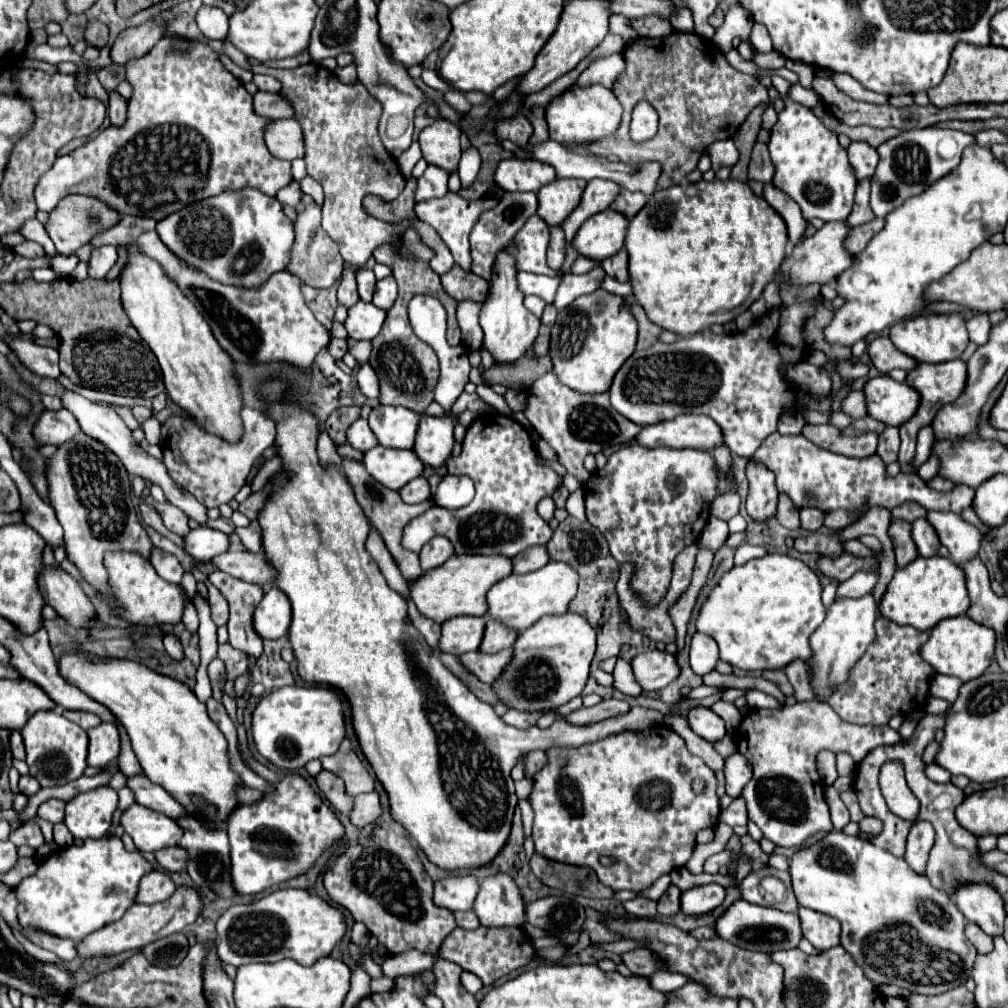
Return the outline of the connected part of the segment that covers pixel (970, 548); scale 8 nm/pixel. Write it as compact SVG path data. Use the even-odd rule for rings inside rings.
M929 511L927 519L935 527L939 539L941 539L941 545L945 545L949 549L955 565L963 565L979 555L983 533L975 525L965 523L955 513Z

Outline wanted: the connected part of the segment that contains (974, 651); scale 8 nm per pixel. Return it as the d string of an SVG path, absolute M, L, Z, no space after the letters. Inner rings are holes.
M969 615L949 617L939 621L929 631L929 641L921 647L921 655L927 659L927 663L931 663L935 671L959 677L965 683L983 675L985 669L995 661L995 631L975 623Z

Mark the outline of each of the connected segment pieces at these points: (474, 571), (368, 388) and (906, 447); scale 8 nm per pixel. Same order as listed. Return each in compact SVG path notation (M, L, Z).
M453 555L443 563L443 567L435 567L435 571L427 571L415 579L415 583L409 583L409 593L417 611L435 623L443 623L445 619L459 615L481 617L487 613L485 595L489 587L507 575L511 575L511 559L503 559L499 555Z
M365 363L359 373L357 373L357 383L361 387L361 393L367 397L367 399L377 399L379 397L379 377L375 375L375 369Z
M953 359L953 361L945 361L945 363L919 363L915 369L911 369L911 371L907 373L905 383L919 393L921 401L919 401L917 413L915 413L907 423L903 423L903 425L899 427L899 433L901 433L899 461L901 461L901 467L903 467L901 471L903 471L903 473L909 473L909 471L911 471L909 463L911 463L911 459L913 459L913 455L915 455L917 431L919 431L921 427L925 427L925 425L931 425L935 413L937 413L943 405L955 401L955 399L961 395L963 385L965 385L965 379L967 379L967 367L965 367L965 363L963 363L961 359Z

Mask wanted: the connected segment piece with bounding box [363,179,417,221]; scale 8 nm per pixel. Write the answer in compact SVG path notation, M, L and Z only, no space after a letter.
M409 179L403 193L393 201L382 201L374 195L368 195L363 200L365 211L381 221L399 221L405 217L415 217L415 211L413 211L415 187L417 187L417 181Z

